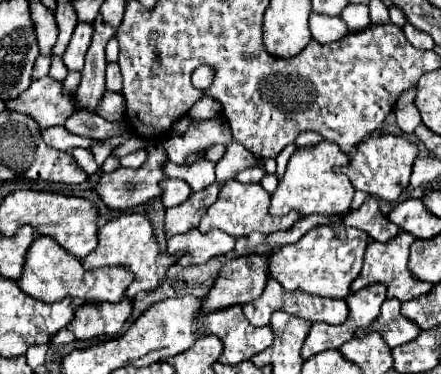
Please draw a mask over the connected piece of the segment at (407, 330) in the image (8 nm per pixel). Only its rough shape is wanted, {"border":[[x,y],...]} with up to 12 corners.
{"border":[[386,299],[370,331],[380,333],[390,349],[416,339],[418,325],[400,313],[398,299]]}

